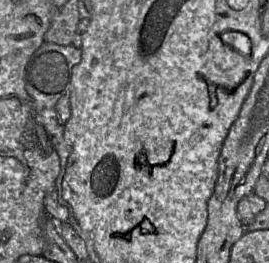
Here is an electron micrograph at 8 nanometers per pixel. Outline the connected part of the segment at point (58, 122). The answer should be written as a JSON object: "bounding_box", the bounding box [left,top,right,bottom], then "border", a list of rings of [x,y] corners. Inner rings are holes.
{"bounding_box":[25,41,81,209],"border":[[[44,41],[31,55],[25,68],[25,87],[32,101],[37,122],[46,129],[49,140],[60,158],[60,172],[55,181],[57,200],[68,209],[70,204],[59,195],[69,157],[69,145],[64,139],[64,129],[71,116],[71,73],[73,67],[80,62],[81,53],[81,48],[76,48],[73,44],[63,46]]]}

